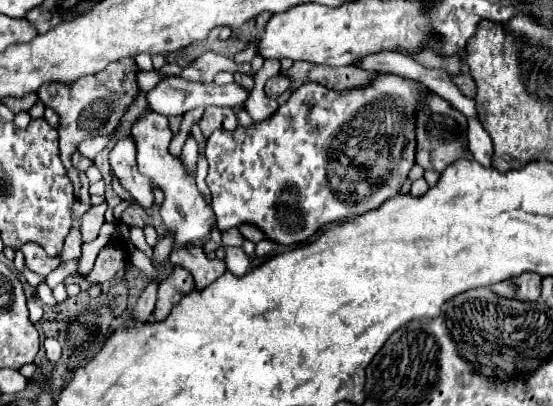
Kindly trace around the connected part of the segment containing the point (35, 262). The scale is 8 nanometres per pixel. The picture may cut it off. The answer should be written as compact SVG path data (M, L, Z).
M24 243L20 247L20 251L26 257L26 265L28 269L32 269L38 275L48 275L50 271L54 271L60 265L60 259L52 259L46 255L46 251L38 245L38 243Z

